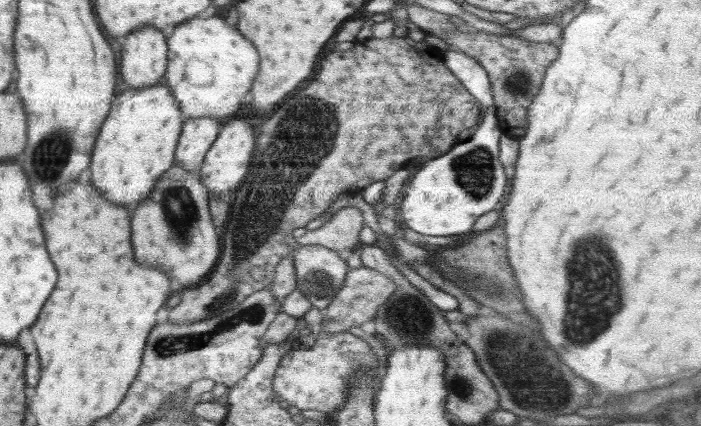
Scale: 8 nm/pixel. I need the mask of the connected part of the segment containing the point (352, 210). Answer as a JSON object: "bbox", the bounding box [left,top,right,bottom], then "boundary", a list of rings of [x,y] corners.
{"bbox":[296,207,364,256],"boundary":[[[343,207],[320,228],[308,230],[296,239],[296,247],[322,245],[346,256],[360,246],[359,233],[364,226],[362,211],[357,207]]]}

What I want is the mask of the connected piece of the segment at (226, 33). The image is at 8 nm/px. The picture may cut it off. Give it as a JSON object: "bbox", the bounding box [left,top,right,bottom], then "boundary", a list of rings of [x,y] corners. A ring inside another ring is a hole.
{"bbox":[163,16,260,123],"boundary":[[[213,16],[211,18],[196,18],[188,23],[180,24],[167,34],[168,63],[163,76],[165,86],[171,96],[180,104],[182,120],[192,118],[214,118],[222,123],[228,120],[236,112],[242,99],[252,89],[255,76],[259,71],[260,56],[258,50],[250,40],[246,40],[240,32],[230,27],[223,18]]]}

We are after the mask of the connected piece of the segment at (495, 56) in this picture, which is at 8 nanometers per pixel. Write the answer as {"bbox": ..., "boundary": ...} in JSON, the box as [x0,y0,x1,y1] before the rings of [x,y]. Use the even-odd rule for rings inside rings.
{"bbox":[444,30,558,139],"boundary":[[[456,30],[444,35],[444,42],[456,50],[468,54],[486,70],[491,87],[493,104],[498,109],[498,122],[504,135],[520,139],[528,128],[527,108],[538,95],[542,87],[546,69],[558,57],[558,45],[555,42],[544,43],[520,39],[512,35],[494,35],[487,33],[463,33]]]}

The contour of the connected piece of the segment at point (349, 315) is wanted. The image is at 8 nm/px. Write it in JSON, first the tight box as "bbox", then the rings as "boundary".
{"bbox":[320,266,396,333],"boundary":[[[364,266],[357,269],[350,268],[346,273],[342,288],[323,311],[325,317],[320,324],[320,333],[322,331],[324,333],[343,333],[348,330],[348,327],[360,327],[364,322],[372,320],[378,307],[388,302],[388,297],[394,293],[396,288],[396,282],[378,270]]]}

